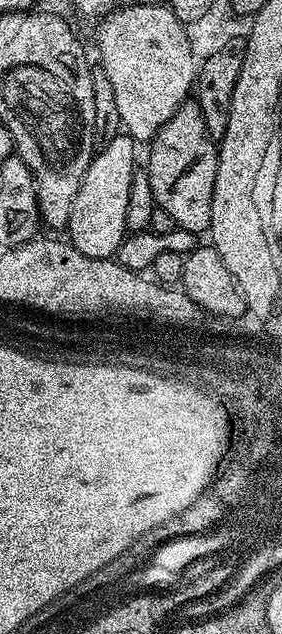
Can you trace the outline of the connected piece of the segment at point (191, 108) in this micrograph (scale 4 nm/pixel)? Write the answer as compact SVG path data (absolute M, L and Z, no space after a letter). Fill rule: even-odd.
M196 101L184 102L175 116L171 116L171 120L157 130L149 148L147 169L157 208L170 214L178 228L198 236L204 235L211 224L211 200L215 192L219 146L207 132L203 112Z

